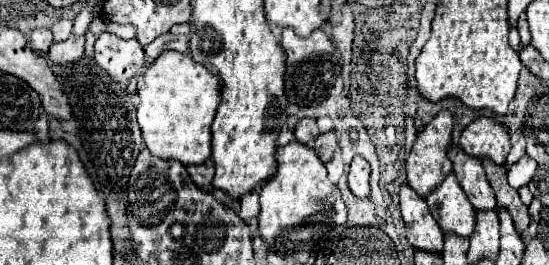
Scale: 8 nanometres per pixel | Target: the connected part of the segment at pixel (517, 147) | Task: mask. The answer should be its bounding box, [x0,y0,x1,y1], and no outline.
[504,134,526,170]

